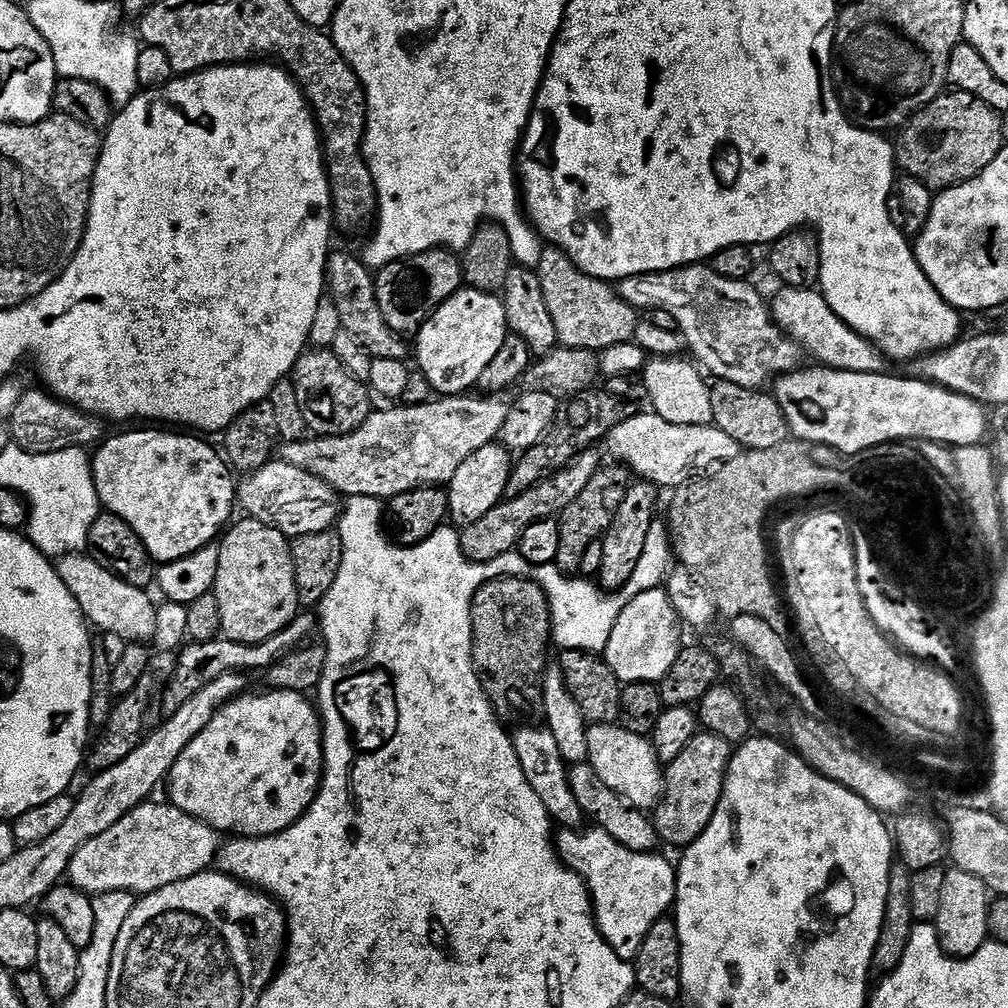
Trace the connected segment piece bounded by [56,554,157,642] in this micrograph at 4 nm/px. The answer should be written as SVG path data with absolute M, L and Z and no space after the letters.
M87 554L59 557L56 569L62 582L66 582L66 590L74 594L89 625L96 627L97 624L101 633L118 634L129 642L148 642L155 637L157 605L152 604L145 589L122 582Z

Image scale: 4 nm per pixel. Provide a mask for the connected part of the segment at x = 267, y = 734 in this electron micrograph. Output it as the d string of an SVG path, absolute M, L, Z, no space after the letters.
M263 691L258 693L257 696L252 696L253 694L237 696L229 704L224 705L217 716L212 719L210 726L206 726L206 730L202 730L202 734L198 734L198 738L194 738L194 742L190 742L190 746L186 746L186 750L177 758L176 765L170 773L171 803L186 814L198 818L204 824L209 824L211 828L215 828L221 834L232 832L228 834L235 834L240 838L255 838L285 832L290 825L302 819L304 813L308 811L308 807L314 802L316 792L320 788L320 779L324 777L324 730L313 701L311 704L308 701L311 699L307 695L298 692Z

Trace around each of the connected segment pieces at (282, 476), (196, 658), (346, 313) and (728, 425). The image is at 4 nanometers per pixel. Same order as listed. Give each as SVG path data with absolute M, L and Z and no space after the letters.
M279 458L245 475L238 484L239 507L244 507L251 519L271 524L289 538L329 531L338 520L336 500L338 493L322 478L298 470L298 466L290 466Z
M304 610L296 615L281 632L266 638L266 642L243 644L227 638L217 638L201 644L185 643L179 649L179 652L181 651L180 657L177 658L176 664L174 660L174 667L162 689L162 708L164 704L165 713L168 714L178 711L186 702L190 702L190 698L194 698L194 694L198 694L198 690L202 690L202 686L210 686L210 682L214 682L214 678L227 672L252 674L255 668L266 670L270 665L280 661L286 654L290 654L294 649L301 647L311 637L308 635L312 631L315 633L317 628L317 613L312 610Z
M336 251L329 255L326 292L332 297L334 306L338 306L338 314L342 317L344 331L354 334L354 338L358 338L360 345L369 352L373 360L394 358L407 361L409 359L409 341L399 336L396 331L390 330L386 318L382 318L373 273L359 255L351 256L348 252Z
M713 379L709 383L710 406L714 409L712 424L722 434L734 438L741 449L770 450L770 446L778 446L790 439L786 414L782 414L782 406L778 406L775 395L771 391L758 388L738 386L738 382L726 382Z

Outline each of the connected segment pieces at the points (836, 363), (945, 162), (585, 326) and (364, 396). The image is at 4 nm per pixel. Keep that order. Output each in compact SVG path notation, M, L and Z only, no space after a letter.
M789 288L779 289L773 300L770 300L772 319L785 336L800 345L809 357L814 356L823 367L837 368L843 372L854 374L874 374L875 372L887 373L890 361L877 350L865 336L858 334L826 302L823 292L816 288Z
M945 90L910 117L912 121L900 132L898 164L907 175L933 190L972 180L1006 147L1001 113L986 106L982 98L974 98L974 94Z
M551 246L545 247L535 269L542 282L542 295L546 297L557 338L563 347L585 348L599 354L610 346L635 341L636 328L642 322L638 309L622 299L609 281L586 275L562 249Z
M331 350L305 351L295 366L294 383L298 390L298 406L302 406L302 418L306 418L309 433L316 436L350 434L358 430L374 410L373 397L365 381L348 373Z

